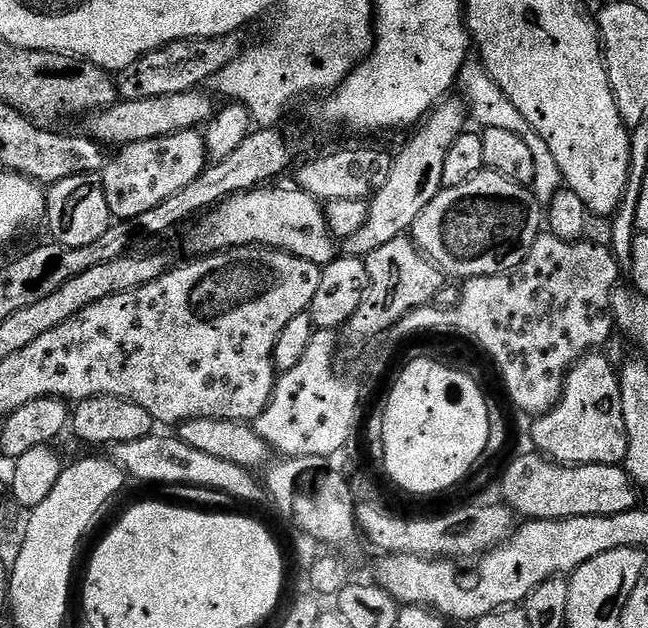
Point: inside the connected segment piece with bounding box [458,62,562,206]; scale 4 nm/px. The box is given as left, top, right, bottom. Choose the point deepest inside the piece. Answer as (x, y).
(488, 104)

